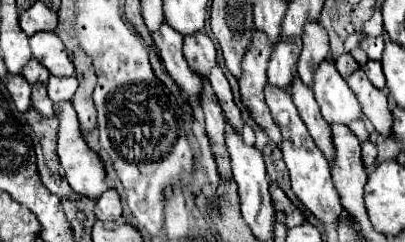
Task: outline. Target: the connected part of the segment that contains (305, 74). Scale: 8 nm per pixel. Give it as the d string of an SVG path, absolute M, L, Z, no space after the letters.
M306 22L304 26L304 36L302 36L304 48L298 58L298 78L312 88L314 80L314 70L320 66L320 62L328 56L328 34L322 30L318 22Z

